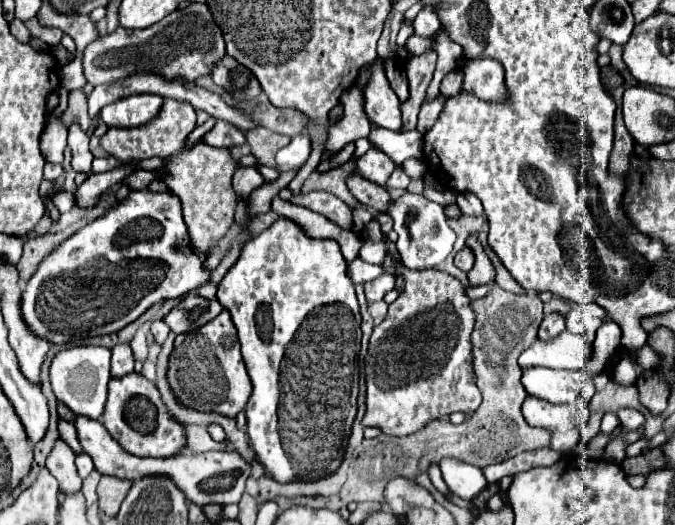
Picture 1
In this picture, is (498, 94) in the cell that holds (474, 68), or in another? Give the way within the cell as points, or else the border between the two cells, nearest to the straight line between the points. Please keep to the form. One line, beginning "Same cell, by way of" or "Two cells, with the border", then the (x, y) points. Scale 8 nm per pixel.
Same cell, by way of (486, 90)

